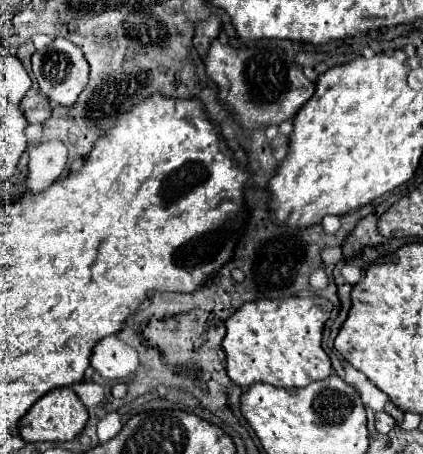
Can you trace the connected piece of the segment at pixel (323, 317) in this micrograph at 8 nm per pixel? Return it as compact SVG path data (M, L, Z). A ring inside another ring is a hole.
M321 296L255 300L241 306L225 322L227 334L223 338L223 350L227 354L229 378L243 388L257 382L281 388L303 388L311 382L325 380L331 374L331 360L321 348L321 338L331 310L333 304Z

